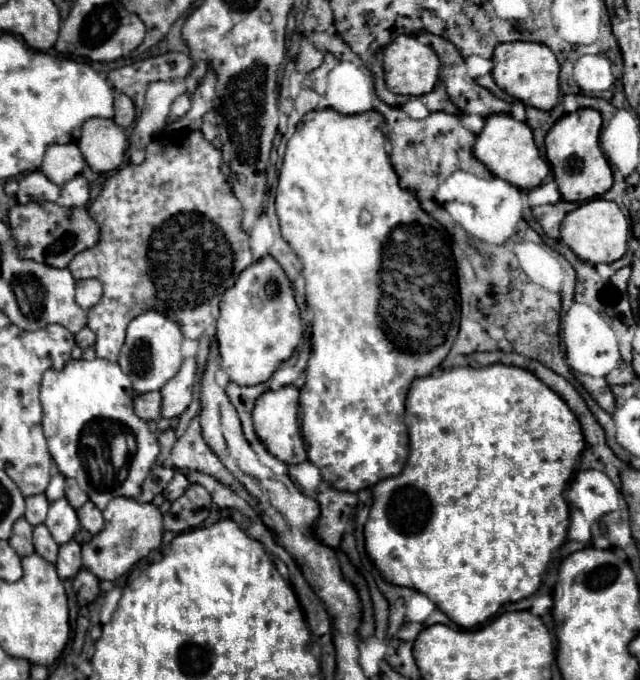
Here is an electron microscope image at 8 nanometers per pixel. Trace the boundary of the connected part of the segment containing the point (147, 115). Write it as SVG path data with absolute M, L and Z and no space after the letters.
M185 80L155 82L147 88L143 112L133 126L133 136L129 136L129 160L133 164L141 164L145 160L145 146L165 128L173 100L185 90Z

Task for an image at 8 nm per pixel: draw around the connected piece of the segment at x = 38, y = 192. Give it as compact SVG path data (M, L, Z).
M39 170L25 174L19 180L19 192L17 192L17 202L19 204L27 204L27 200L35 200L37 204L45 204L45 202L55 202L59 196L59 186L55 186L53 182L49 182Z

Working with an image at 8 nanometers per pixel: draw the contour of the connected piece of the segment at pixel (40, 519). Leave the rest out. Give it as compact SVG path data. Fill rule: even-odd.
M37 494L37 496L27 496L27 510L25 510L25 520L31 526L43 524L45 516L47 516L47 508L49 508L49 500L45 494Z

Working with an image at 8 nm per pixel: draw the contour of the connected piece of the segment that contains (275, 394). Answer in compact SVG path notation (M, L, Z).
M285 386L279 390L267 390L259 396L253 408L253 426L255 434L263 442L263 446L287 466L301 464L307 460L305 444L301 438L301 430L297 424L297 404L299 404L299 390L295 386Z

